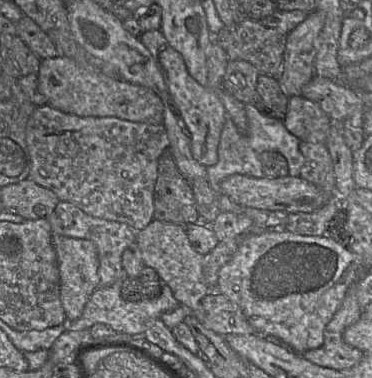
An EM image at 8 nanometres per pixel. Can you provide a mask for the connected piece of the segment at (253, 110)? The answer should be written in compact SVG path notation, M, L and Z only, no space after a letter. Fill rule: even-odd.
M244 104L244 107L248 118L247 134L240 134L234 122L226 114L226 121L218 145L218 162L206 167L209 185L217 194L221 194L220 184L222 180L232 174L255 178L265 177L260 161L260 155L265 151L279 152L285 157L288 163L288 176L299 177L304 165L304 156L299 149L301 141L286 129L281 120L262 115L254 104Z

